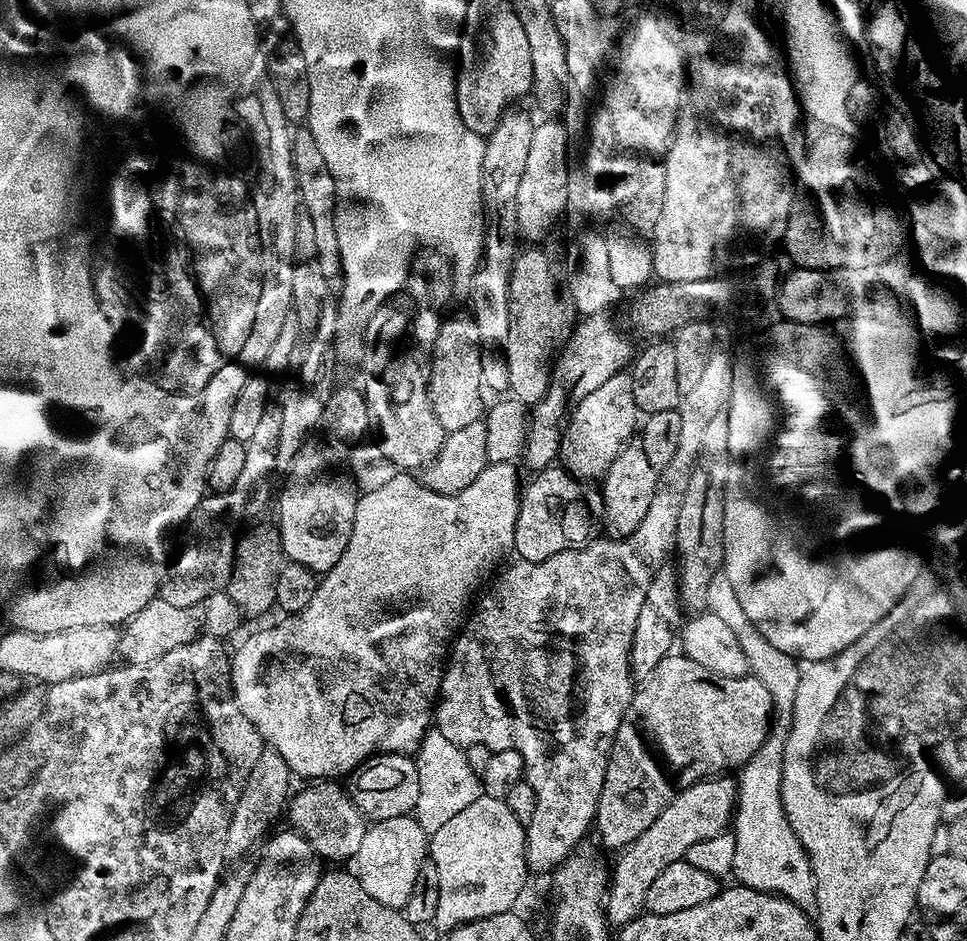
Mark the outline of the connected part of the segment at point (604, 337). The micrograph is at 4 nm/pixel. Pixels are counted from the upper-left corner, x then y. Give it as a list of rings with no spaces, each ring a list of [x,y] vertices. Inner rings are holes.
[[[608,312],[583,317],[557,355],[556,363],[552,366],[548,393],[534,405],[527,421],[527,440],[522,463],[532,468],[533,473],[549,467],[559,457],[560,443],[578,402],[598,390],[598,386],[602,386],[602,382],[608,381],[614,374],[625,371],[634,359],[634,347],[628,341],[629,333],[620,332],[619,326],[610,317]]]

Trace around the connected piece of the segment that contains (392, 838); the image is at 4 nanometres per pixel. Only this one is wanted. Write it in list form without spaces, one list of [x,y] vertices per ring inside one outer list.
[[[410,814],[382,819],[369,825],[358,854],[354,858],[357,873],[367,894],[384,906],[405,909],[410,894],[413,893],[414,882],[421,872],[421,866],[427,861],[429,839],[430,836]]]

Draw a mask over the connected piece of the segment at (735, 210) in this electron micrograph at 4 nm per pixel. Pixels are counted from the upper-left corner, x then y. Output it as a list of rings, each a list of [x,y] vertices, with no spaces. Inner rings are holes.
[[[702,56],[687,65],[686,91],[674,121],[675,136],[663,159],[666,190],[662,214],[650,233],[657,281],[698,282],[728,274],[731,268],[743,269],[755,248],[783,241],[794,199],[792,151],[805,143],[800,120],[800,101],[787,71],[716,56]]]

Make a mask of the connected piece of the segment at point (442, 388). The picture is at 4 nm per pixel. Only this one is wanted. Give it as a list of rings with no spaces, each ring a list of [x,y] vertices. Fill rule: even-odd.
[[[471,314],[452,316],[443,321],[432,351],[432,373],[428,379],[430,406],[445,433],[464,429],[485,415],[486,389],[482,382],[482,350],[478,342],[478,322]]]

